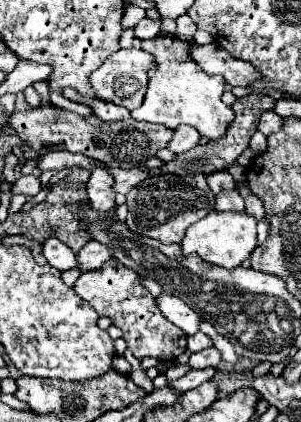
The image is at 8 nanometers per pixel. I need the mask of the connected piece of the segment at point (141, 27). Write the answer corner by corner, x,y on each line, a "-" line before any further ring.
143,19
135,25
135,37
137,39
153,39
155,35
159,35
159,21
151,21
151,19

